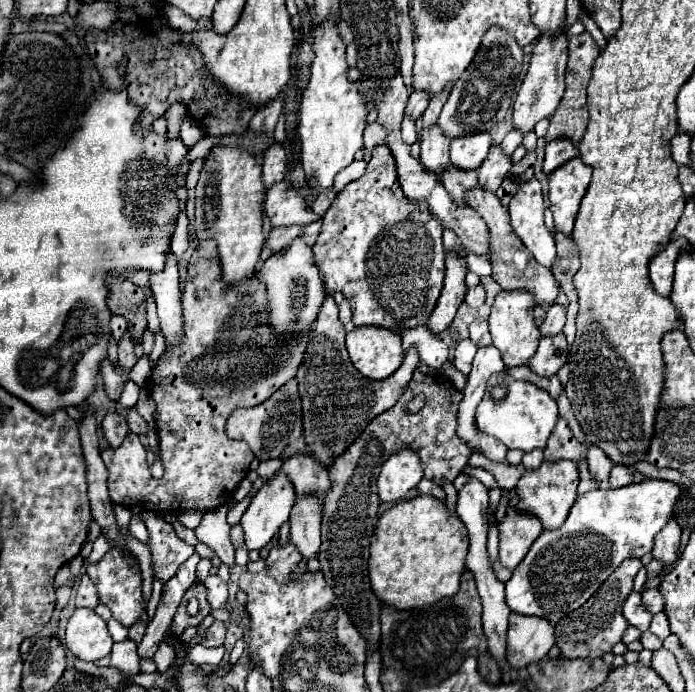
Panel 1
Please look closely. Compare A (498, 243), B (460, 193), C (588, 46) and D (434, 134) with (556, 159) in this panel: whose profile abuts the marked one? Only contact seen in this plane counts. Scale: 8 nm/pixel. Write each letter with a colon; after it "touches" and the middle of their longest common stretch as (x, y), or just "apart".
A: apart
B: apart
C: touches (564, 138)
D: apart

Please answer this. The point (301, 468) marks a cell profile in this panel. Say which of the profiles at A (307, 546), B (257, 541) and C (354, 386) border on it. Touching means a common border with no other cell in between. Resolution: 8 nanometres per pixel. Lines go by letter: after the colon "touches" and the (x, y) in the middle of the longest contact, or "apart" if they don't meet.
A: touches (311, 495)
B: touches (290, 482)
C: touches (318, 461)

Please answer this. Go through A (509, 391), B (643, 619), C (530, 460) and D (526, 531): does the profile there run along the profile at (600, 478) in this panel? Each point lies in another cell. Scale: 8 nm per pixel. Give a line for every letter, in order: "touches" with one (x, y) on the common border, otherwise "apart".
A: apart
B: apart
C: apart
D: apart

